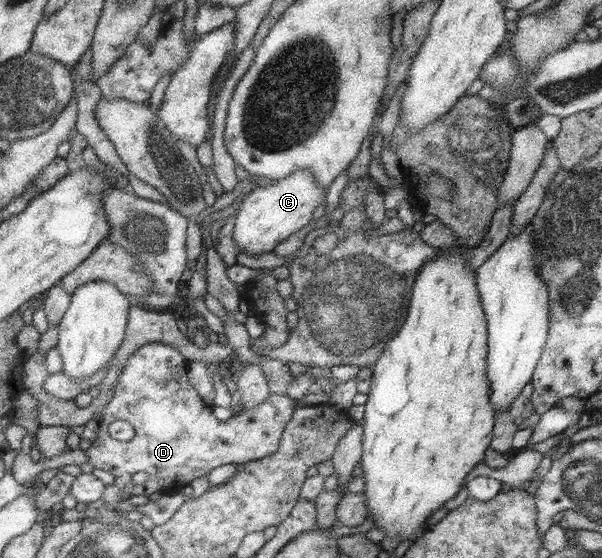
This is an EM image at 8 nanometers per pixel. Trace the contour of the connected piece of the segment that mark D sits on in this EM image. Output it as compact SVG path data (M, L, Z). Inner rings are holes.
M161 342L143 344L126 359L125 366L120 372L117 384L115 384L112 398L108 404L104 406L104 410L101 412L102 416L99 421L98 434L94 441L91 442L90 446L84 450L86 457L88 457L88 464L91 464L93 468L106 470L106 472L114 475L114 481L111 484L106 485L102 491L101 497L102 502L104 503L102 510L107 509L108 511L116 512L116 504L121 501L120 497L123 492L127 492L129 496L138 496L141 494L144 496L154 497L162 492L175 490L187 491L188 483L191 480L194 480L194 478L198 478L199 476L207 475L208 472L210 472L211 469L216 468L216 466L222 466L222 464L248 463L250 460L262 459L270 454L274 455L274 452L278 449L280 435L282 435L282 431L284 431L284 427L286 427L286 423L290 421L292 411L294 411L294 403L292 399L288 398L286 395L281 396L268 394L268 397L262 401L262 403L258 404L258 407L254 407L250 410L237 410L231 418L226 420L226 422L220 422L220 420L216 420L216 418L212 415L212 406L208 406L208 404L200 400L198 394L194 391L194 388L192 388L186 380L187 364L188 360L186 360L175 348L168 346L167 344L162 344ZM116 420L128 422L128 424L132 426L132 430L134 430L134 437L132 437L132 440L129 442L118 442L108 436L108 424L110 424L110 422L115 422Z

